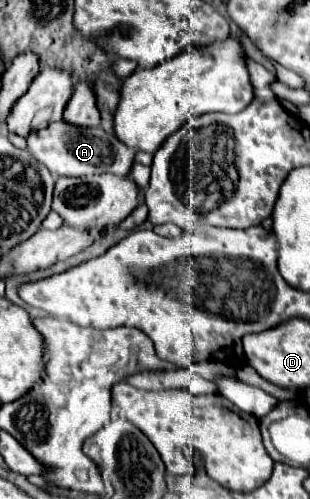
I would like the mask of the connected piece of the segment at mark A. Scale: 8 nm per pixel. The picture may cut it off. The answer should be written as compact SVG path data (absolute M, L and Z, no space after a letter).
M65 119L49 123L49 127L31 131L27 137L27 151L43 163L53 175L61 177L85 177L111 171L115 175L129 175L135 153L127 149L115 135L103 131L101 127L77 127Z

